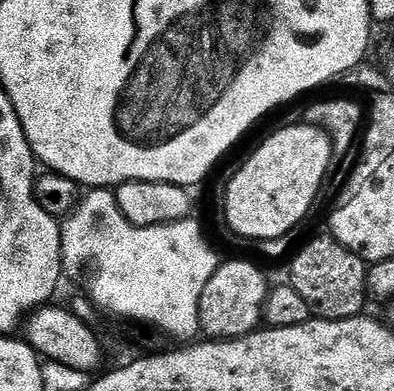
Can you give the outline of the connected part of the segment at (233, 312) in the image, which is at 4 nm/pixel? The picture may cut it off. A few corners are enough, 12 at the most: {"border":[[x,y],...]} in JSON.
{"border":[[244,259],[202,289],[201,332],[243,339],[261,326],[270,282]]}

